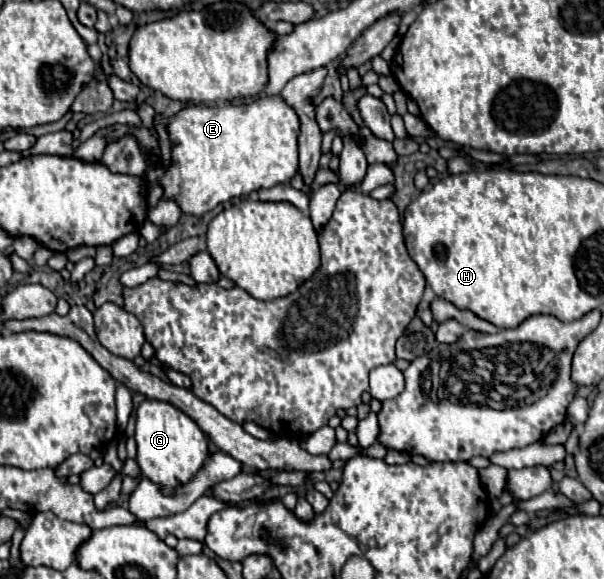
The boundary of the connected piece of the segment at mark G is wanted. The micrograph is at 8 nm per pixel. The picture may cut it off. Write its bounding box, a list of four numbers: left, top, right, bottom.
[135,399,209,495]

